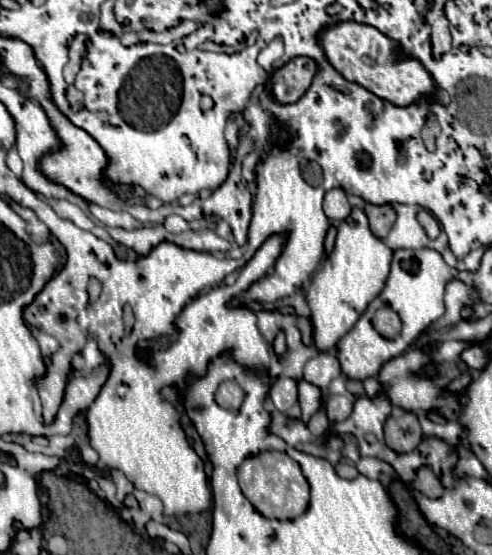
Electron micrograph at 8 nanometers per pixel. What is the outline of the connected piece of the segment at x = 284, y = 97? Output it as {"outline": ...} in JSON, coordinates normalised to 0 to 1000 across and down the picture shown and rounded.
{"outline":[[[596,105],[579,119],[563,123],[551,133],[551,169],[567,187],[604,184],[620,162],[628,159],[636,137],[644,130],[644,112],[632,105]]]}

